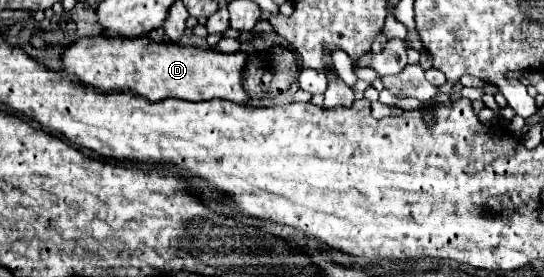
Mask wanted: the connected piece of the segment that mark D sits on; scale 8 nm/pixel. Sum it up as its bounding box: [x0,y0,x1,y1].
[62,37,250,105]

